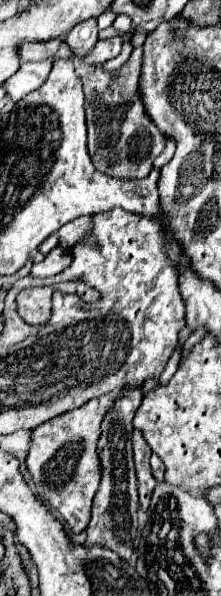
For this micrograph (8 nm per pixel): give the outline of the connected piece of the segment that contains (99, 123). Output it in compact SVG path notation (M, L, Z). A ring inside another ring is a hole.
M134 48L128 62L116 70L108 72L104 68L96 68L82 76L84 86L84 108L86 108L86 124L88 124L88 154L98 172L106 172L114 178L146 178L152 170L156 156L164 150L164 134L156 128L156 124L148 118L142 106L142 98L138 96L138 76L142 66L142 48Z

